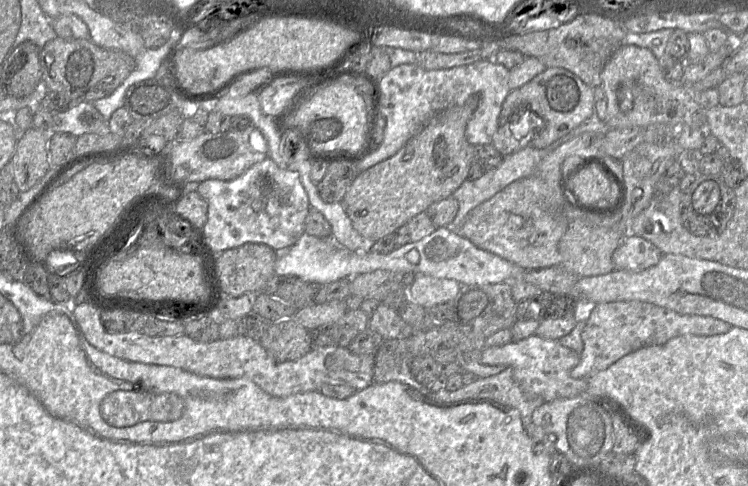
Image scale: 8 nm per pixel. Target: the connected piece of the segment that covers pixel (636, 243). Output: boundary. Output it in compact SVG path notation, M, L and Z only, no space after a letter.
M624 234L613 253L614 268L640 272L657 264L663 253L648 240L634 234Z

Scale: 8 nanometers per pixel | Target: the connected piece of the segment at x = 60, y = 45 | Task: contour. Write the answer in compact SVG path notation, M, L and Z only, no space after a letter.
M59 36L40 49L40 63L42 80L47 90L63 96L69 106L82 102L94 102L109 96L136 68L135 59L122 51L103 48L90 39L65 39Z

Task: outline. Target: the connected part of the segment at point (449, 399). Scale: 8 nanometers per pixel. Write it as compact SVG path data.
M511 367L502 372L464 385L455 391L431 392L431 398L440 403L452 403L468 398L488 398L520 412L523 428L532 422L533 411L544 403L541 397L528 399L513 379Z

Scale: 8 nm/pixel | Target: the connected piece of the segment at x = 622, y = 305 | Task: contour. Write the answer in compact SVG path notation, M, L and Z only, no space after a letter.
M619 301L589 305L589 317L581 334L583 351L579 354L580 361L571 370L570 376L574 379L589 379L598 372L607 369L623 356L640 348L663 345L674 337L686 334L696 336L724 334L731 327L729 323L711 316L682 315L672 310L641 301Z

